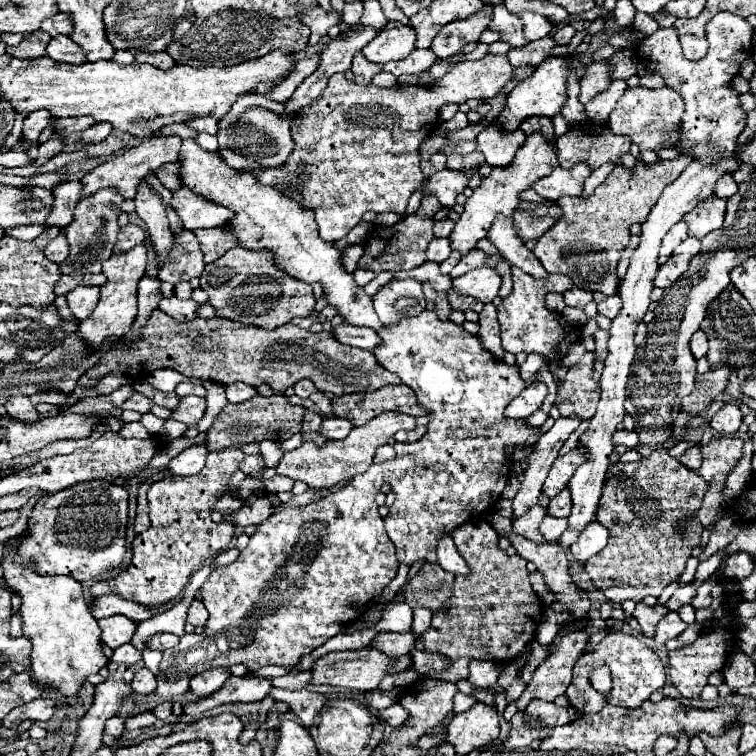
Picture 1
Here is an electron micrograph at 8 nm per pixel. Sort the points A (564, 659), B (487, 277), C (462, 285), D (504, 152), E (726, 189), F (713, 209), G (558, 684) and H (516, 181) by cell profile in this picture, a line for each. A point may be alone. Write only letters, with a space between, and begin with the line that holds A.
A G
B C
D
E
F
H

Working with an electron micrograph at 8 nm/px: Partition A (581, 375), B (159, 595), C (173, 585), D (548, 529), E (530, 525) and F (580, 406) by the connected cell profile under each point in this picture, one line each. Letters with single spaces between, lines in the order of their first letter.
A F
B C
D
E

